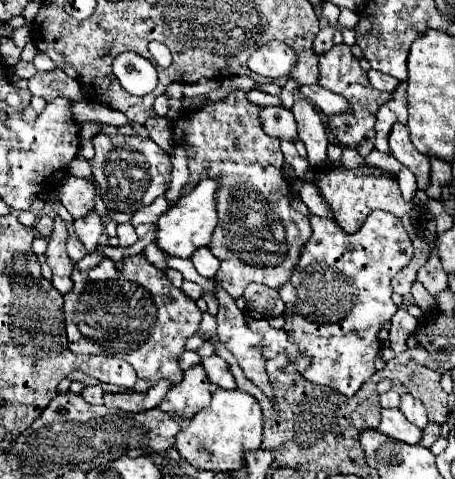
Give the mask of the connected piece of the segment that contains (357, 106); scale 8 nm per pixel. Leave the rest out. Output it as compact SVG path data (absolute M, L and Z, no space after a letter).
M336 44L330 52L322 54L318 58L318 62L320 62L318 84L340 94L340 96L344 96L350 104L350 112L342 112L342 114L327 118L328 130L334 134L334 138L340 146L354 148L354 150L358 150L358 154L362 158L366 158L374 148L376 112L384 102L388 102L392 98L392 94L380 92L380 90L370 86L366 72L360 68L358 58L354 58L350 46L346 46L346 44Z

